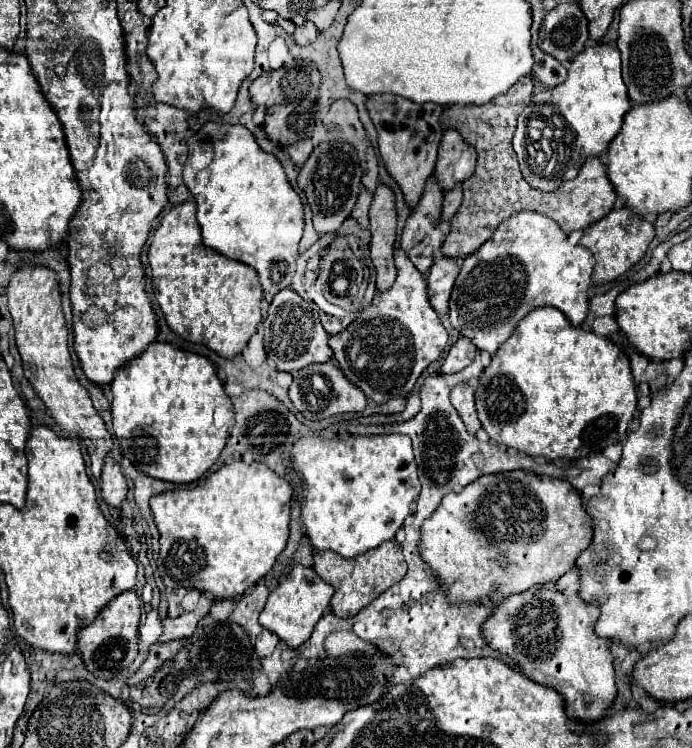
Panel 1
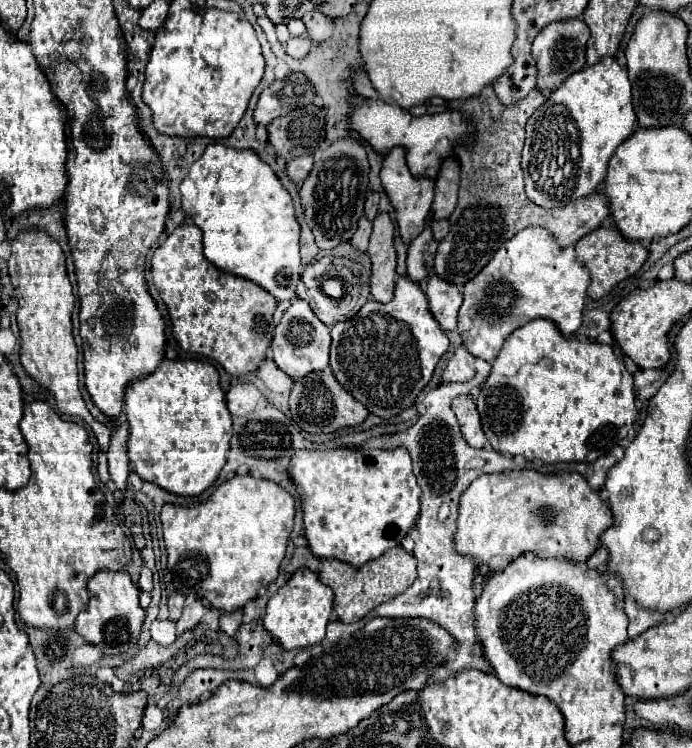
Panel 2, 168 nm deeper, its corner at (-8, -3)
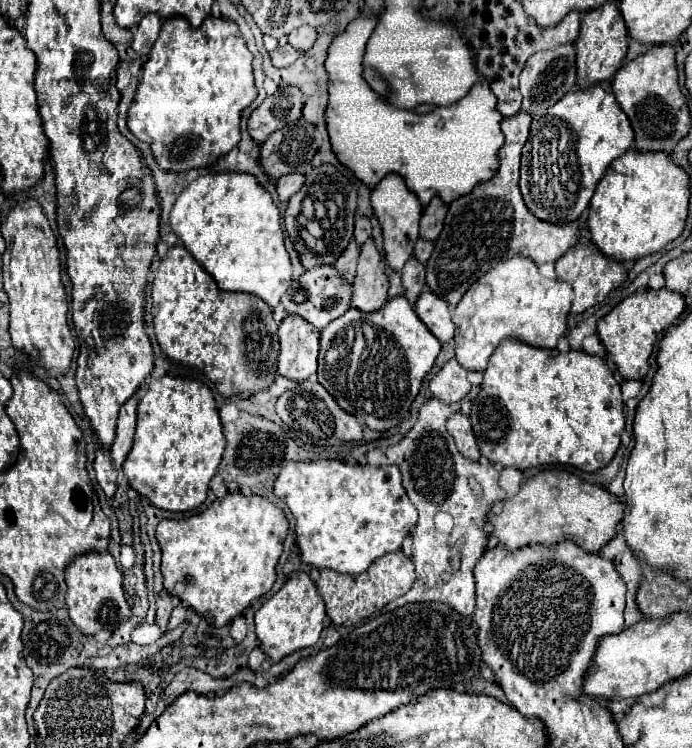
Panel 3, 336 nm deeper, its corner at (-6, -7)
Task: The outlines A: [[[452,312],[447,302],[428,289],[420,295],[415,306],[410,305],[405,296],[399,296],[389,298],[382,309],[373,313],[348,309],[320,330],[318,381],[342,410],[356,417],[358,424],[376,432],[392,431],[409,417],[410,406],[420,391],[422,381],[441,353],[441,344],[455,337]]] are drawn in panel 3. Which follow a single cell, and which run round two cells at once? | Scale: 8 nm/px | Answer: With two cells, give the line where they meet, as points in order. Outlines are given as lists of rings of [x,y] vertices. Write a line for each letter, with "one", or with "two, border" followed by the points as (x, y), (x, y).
A: two, border (415, 306), (415, 314), (419, 320), (441, 343)

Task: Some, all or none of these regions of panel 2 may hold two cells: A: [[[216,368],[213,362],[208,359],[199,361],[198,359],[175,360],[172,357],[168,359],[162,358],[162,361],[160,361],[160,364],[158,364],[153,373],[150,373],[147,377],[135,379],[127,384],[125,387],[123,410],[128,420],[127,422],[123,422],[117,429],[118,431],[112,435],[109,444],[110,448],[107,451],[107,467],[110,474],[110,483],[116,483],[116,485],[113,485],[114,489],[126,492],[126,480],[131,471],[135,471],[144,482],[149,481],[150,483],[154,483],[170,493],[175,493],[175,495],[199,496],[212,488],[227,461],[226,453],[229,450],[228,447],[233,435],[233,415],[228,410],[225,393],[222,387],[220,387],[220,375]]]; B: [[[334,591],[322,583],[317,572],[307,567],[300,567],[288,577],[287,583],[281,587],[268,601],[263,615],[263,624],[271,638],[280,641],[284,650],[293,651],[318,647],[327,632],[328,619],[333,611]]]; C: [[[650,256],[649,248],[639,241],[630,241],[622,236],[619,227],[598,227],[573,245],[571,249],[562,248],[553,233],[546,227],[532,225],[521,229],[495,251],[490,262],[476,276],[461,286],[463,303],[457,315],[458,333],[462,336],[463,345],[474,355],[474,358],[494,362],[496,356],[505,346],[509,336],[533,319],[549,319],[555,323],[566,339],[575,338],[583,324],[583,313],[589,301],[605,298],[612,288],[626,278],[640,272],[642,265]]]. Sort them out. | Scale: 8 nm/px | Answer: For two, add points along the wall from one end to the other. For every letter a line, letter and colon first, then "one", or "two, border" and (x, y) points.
A: two, border (127, 422), (126, 451), (128, 465), (131, 470)
B: one
C: two, border (571, 248), (574, 255), (591, 273), (587, 289), (587, 297), (590, 300)

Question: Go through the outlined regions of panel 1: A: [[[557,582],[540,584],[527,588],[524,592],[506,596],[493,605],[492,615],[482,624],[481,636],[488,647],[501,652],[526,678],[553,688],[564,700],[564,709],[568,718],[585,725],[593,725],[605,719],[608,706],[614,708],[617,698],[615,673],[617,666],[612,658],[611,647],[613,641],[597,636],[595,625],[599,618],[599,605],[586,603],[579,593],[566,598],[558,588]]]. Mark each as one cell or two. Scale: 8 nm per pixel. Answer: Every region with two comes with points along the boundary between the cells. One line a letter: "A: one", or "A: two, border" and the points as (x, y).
A: one

